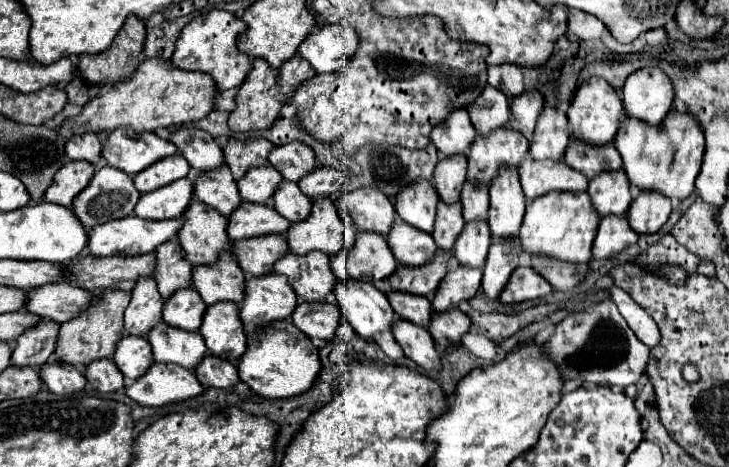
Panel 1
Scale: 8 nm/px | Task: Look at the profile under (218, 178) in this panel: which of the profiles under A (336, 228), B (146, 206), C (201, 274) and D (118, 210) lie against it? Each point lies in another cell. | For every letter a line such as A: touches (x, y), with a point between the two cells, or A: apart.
A: apart
B: touches (193, 189)
C: apart
D: apart

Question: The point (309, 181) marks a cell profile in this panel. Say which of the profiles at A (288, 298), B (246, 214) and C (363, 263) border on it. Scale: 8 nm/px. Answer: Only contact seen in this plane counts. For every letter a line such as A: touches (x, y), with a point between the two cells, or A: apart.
A: apart
B: apart
C: apart

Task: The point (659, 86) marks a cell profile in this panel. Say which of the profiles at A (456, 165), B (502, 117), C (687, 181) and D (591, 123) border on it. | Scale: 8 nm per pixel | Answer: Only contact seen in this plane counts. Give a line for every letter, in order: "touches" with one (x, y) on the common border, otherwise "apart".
A: apart
B: apart
C: touches (647, 124)
D: touches (624, 108)

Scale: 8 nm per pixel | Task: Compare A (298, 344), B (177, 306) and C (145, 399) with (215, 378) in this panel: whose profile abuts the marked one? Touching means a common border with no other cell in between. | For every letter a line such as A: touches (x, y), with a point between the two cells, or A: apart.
A: touches (238, 373)
B: apart
C: touches (198, 379)

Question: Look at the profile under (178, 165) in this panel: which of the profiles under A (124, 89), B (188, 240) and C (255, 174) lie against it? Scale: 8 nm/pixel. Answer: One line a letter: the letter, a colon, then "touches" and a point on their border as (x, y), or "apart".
A: apart
B: apart
C: apart

